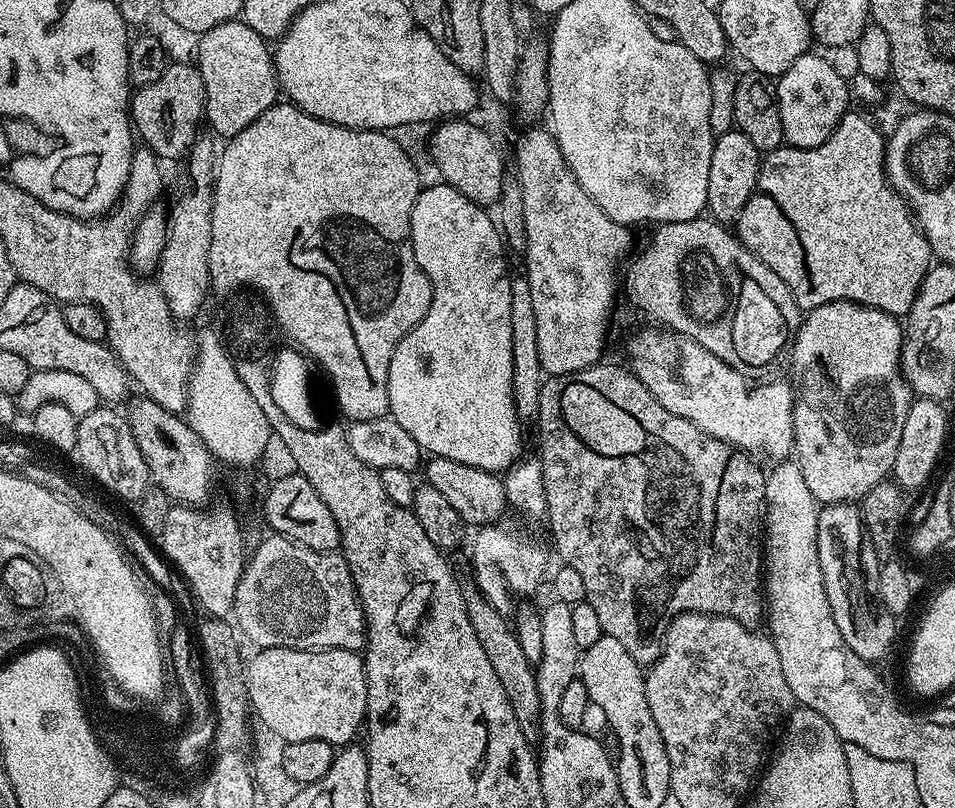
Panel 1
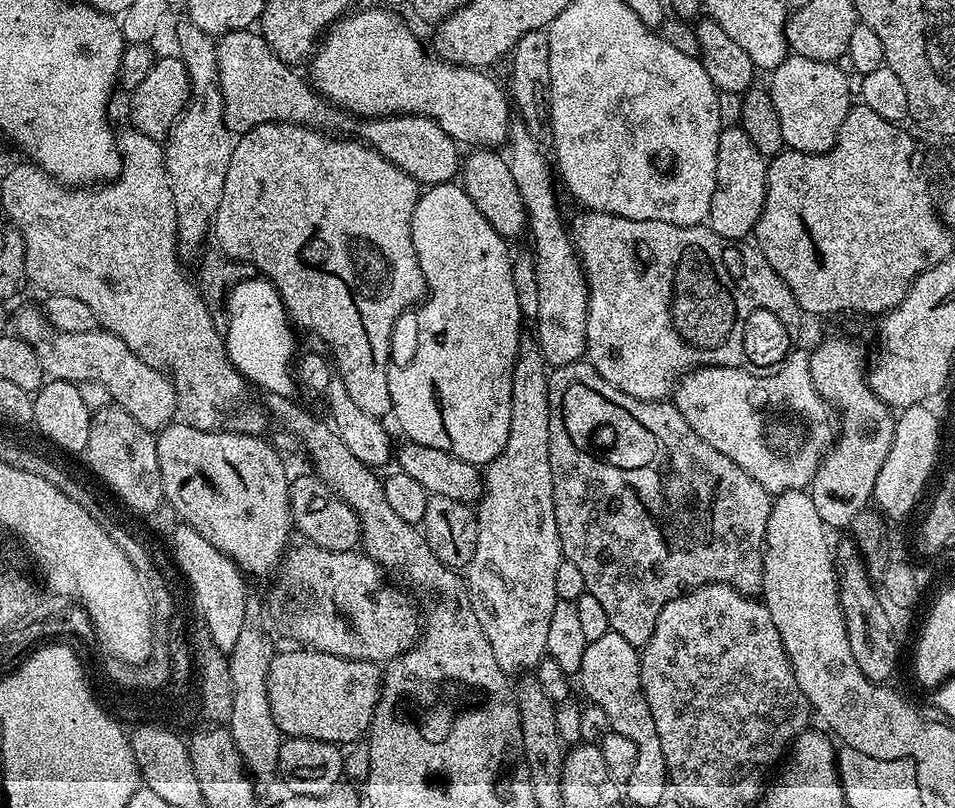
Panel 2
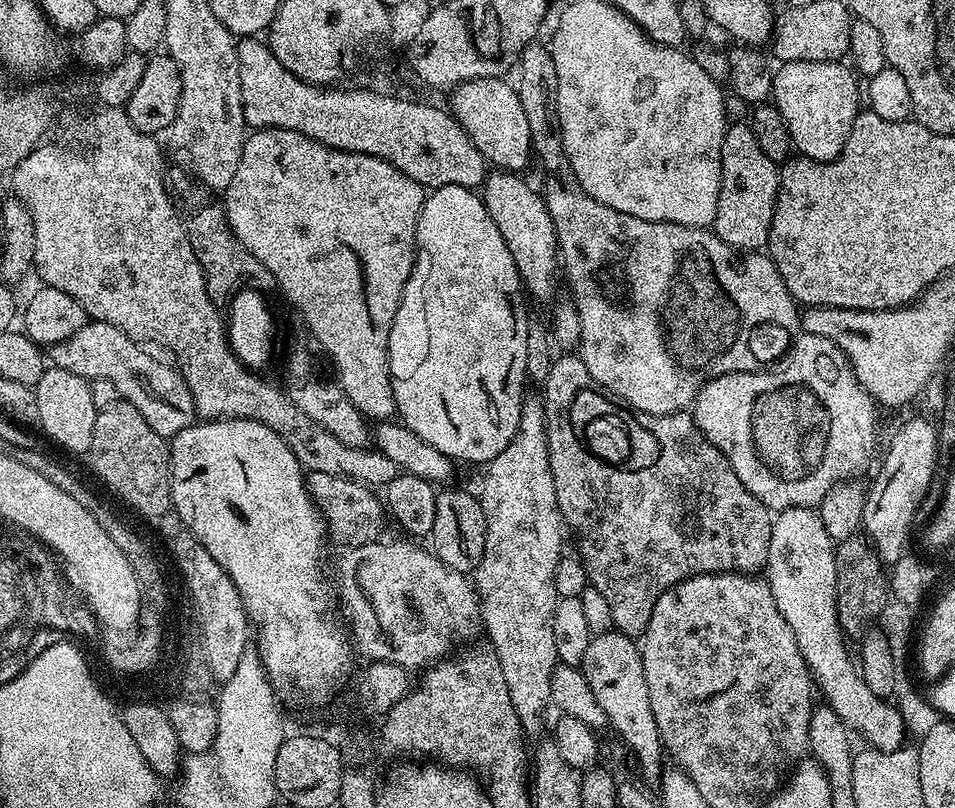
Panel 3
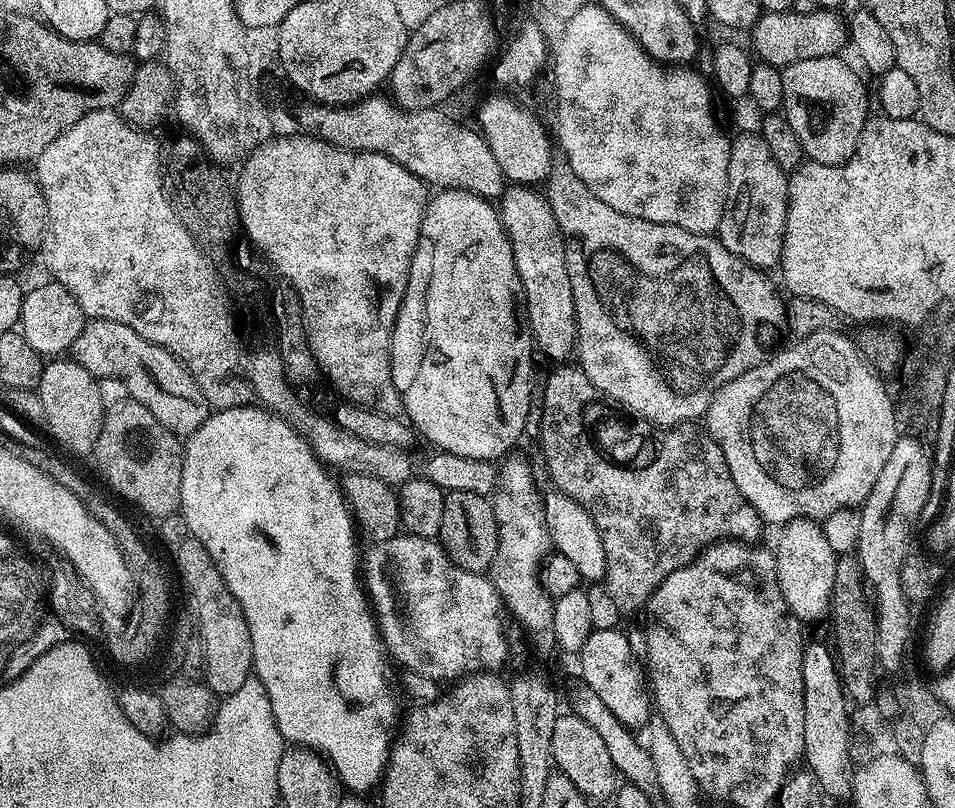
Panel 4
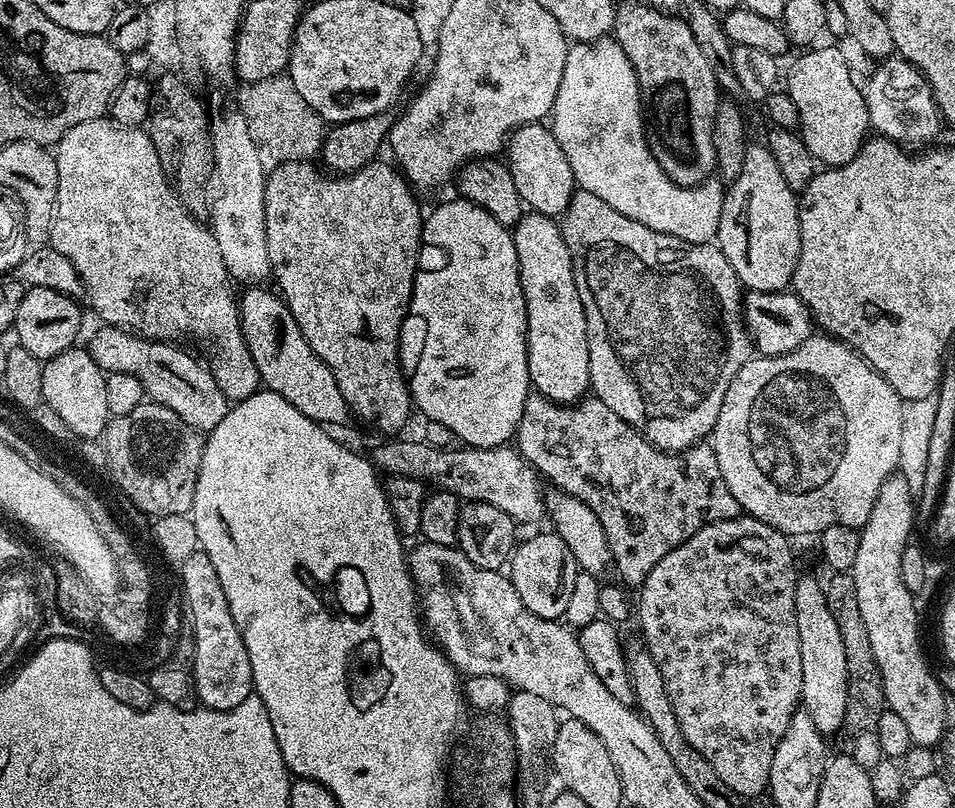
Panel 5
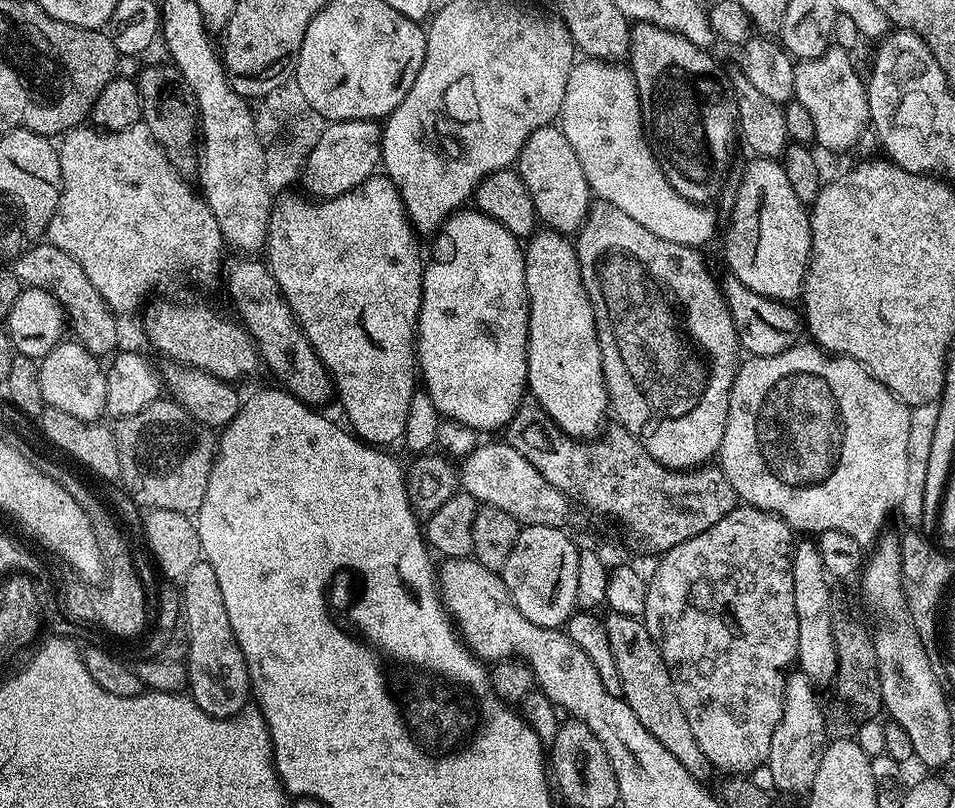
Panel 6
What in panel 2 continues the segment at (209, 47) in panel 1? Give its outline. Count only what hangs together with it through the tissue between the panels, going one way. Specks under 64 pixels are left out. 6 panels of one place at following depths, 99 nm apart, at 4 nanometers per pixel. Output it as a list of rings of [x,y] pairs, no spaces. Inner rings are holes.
[[[245,30],[242,32],[225,32],[219,37],[218,43],[216,45],[216,57],[218,58],[218,74],[220,75],[220,89],[222,90],[222,98],[224,99],[224,121],[229,130],[233,134],[243,134],[249,132],[251,128],[257,128],[263,124],[302,124],[305,128],[314,128],[317,130],[331,130],[336,134],[352,134],[355,133],[357,137],[363,143],[367,144],[368,147],[373,148],[378,154],[382,154],[390,162],[394,162],[394,166],[398,166],[398,170],[402,170],[406,174],[410,174],[410,178],[414,178],[417,184],[421,186],[431,186],[434,184],[447,184],[449,182],[455,181],[457,179],[458,173],[462,168],[462,148],[461,145],[446,132],[438,124],[430,118],[425,116],[374,116],[371,118],[361,119],[358,123],[357,117],[347,113],[343,108],[333,107],[329,104],[315,88],[312,87],[311,83],[307,79],[304,80],[299,76],[297,69],[291,64],[287,64],[282,58],[278,58],[278,54],[274,54],[274,50],[270,50],[270,46],[264,41],[264,37],[260,35],[259,31],[256,30]]]

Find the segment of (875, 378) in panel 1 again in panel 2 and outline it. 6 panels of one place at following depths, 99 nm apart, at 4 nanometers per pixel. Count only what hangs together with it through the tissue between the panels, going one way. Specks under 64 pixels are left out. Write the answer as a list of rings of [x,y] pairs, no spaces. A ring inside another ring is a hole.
[[[832,336],[808,357],[810,374],[818,394],[838,413],[838,435],[834,447],[824,456],[810,485],[810,495],[818,510],[818,518],[829,529],[847,529],[859,512],[865,511],[872,500],[878,470],[890,454],[894,442],[896,416],[893,409],[872,393],[866,375],[864,348],[856,340]]]

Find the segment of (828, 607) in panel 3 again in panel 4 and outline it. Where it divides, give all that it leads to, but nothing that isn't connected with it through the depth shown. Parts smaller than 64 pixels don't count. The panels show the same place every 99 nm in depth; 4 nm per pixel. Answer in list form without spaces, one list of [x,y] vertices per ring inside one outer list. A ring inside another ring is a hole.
[[[792,520],[779,529],[780,537],[774,543],[776,565],[778,566],[778,584],[782,586],[782,596],[786,598],[789,608],[802,622],[816,620],[827,613],[830,602],[830,590],[834,590],[834,570],[838,553],[826,542],[823,527],[813,520]]]

